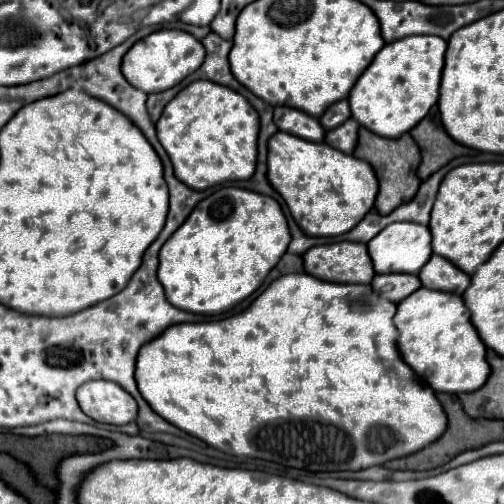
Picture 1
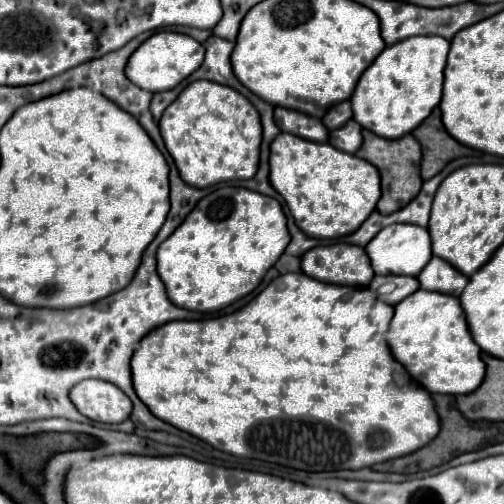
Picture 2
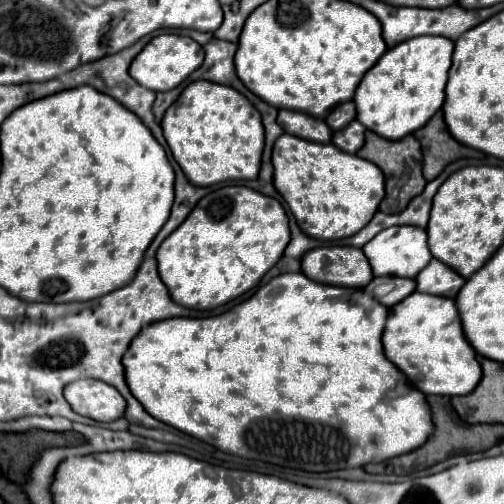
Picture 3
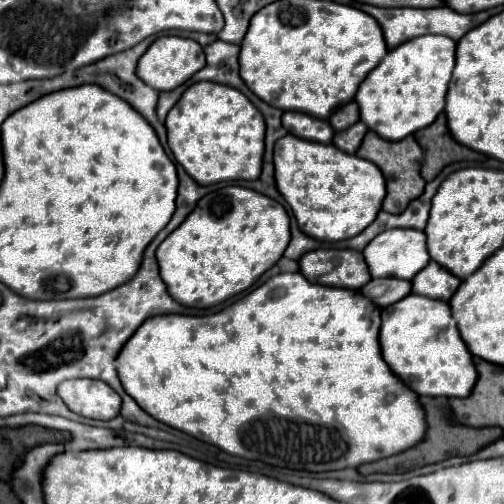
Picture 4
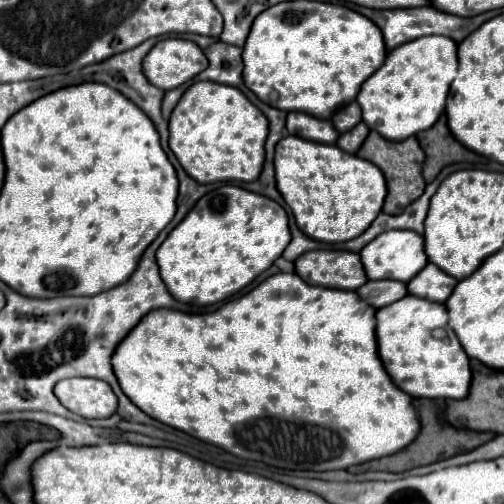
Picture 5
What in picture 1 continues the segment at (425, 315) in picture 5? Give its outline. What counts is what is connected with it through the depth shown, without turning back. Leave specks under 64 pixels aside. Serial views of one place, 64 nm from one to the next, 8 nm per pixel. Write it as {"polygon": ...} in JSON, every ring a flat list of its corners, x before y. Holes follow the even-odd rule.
{"polygon":[[420,288,398,304,394,326,398,330,396,346,402,360,434,392,474,392,486,382,490,374,486,348,478,338,476,328,470,322,470,312,460,296]]}

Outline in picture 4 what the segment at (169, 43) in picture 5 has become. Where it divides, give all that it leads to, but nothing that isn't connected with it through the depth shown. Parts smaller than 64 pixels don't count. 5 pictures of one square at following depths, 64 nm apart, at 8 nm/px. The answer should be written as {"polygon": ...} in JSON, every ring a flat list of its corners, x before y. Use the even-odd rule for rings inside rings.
{"polygon":[[162,36,140,58,138,76,154,90,160,90,160,92,174,90,180,84,184,84,186,80,190,80,198,70,202,70,204,64,206,64,204,52,202,52,202,46,198,42,188,40,188,38,178,38,178,36]]}

